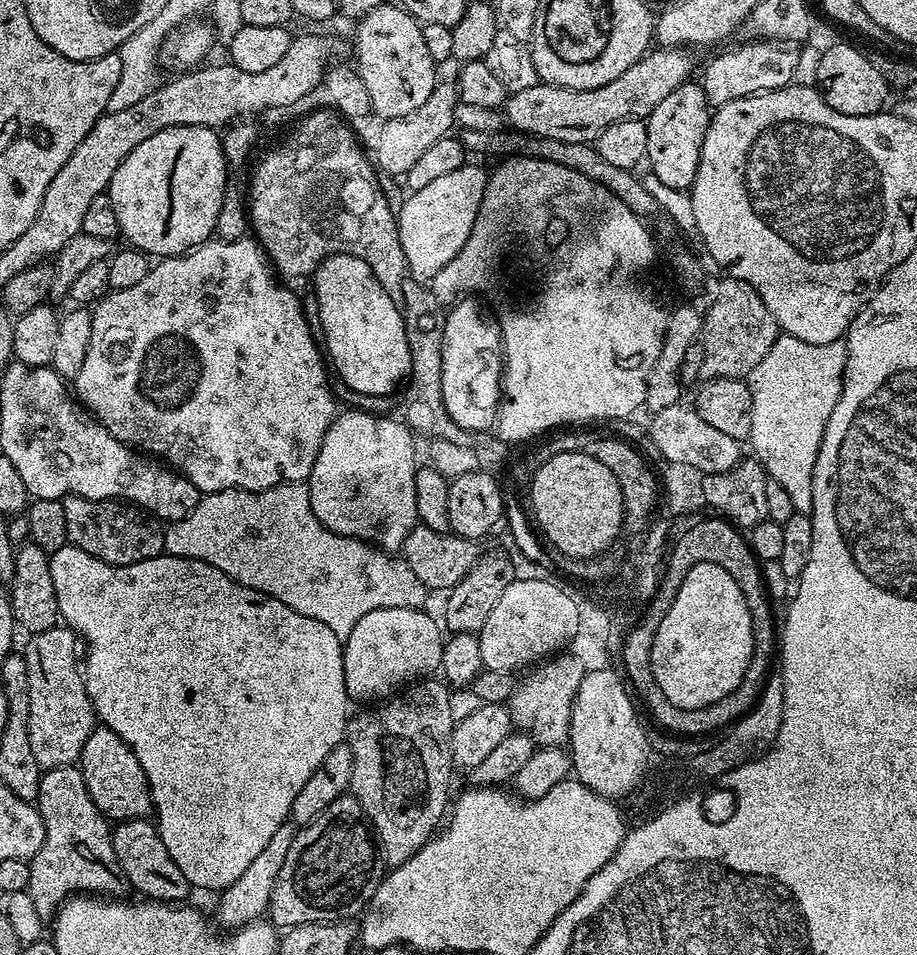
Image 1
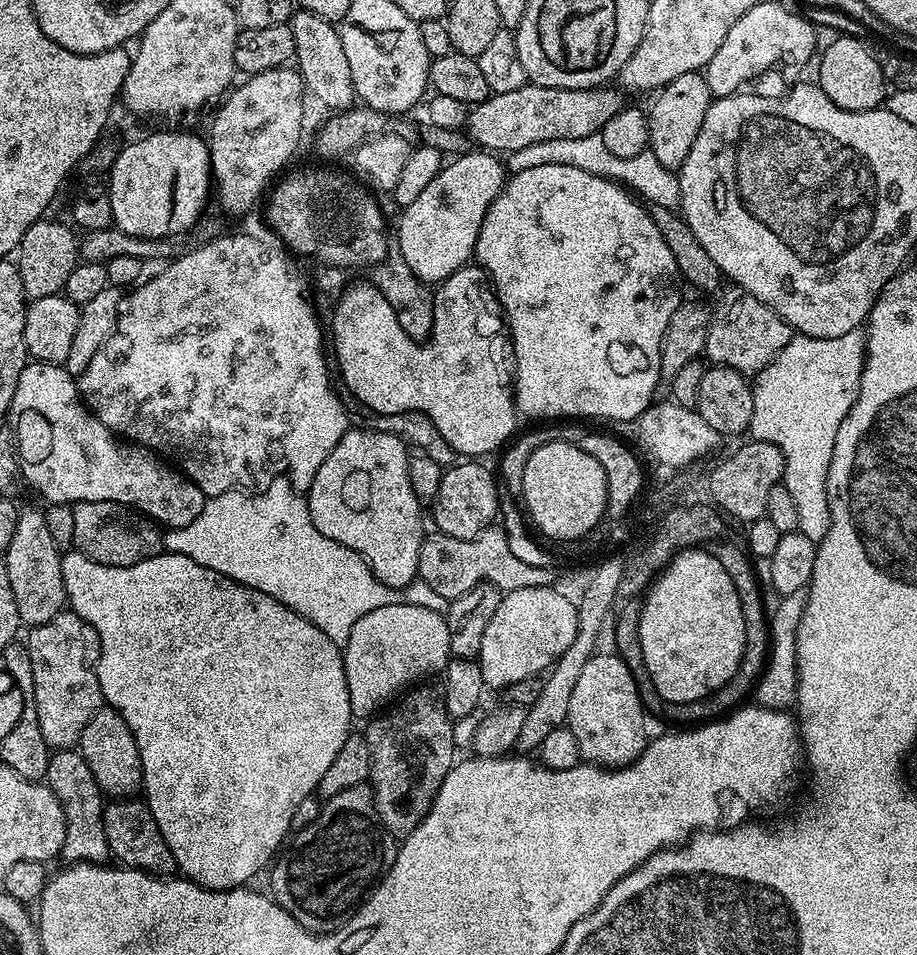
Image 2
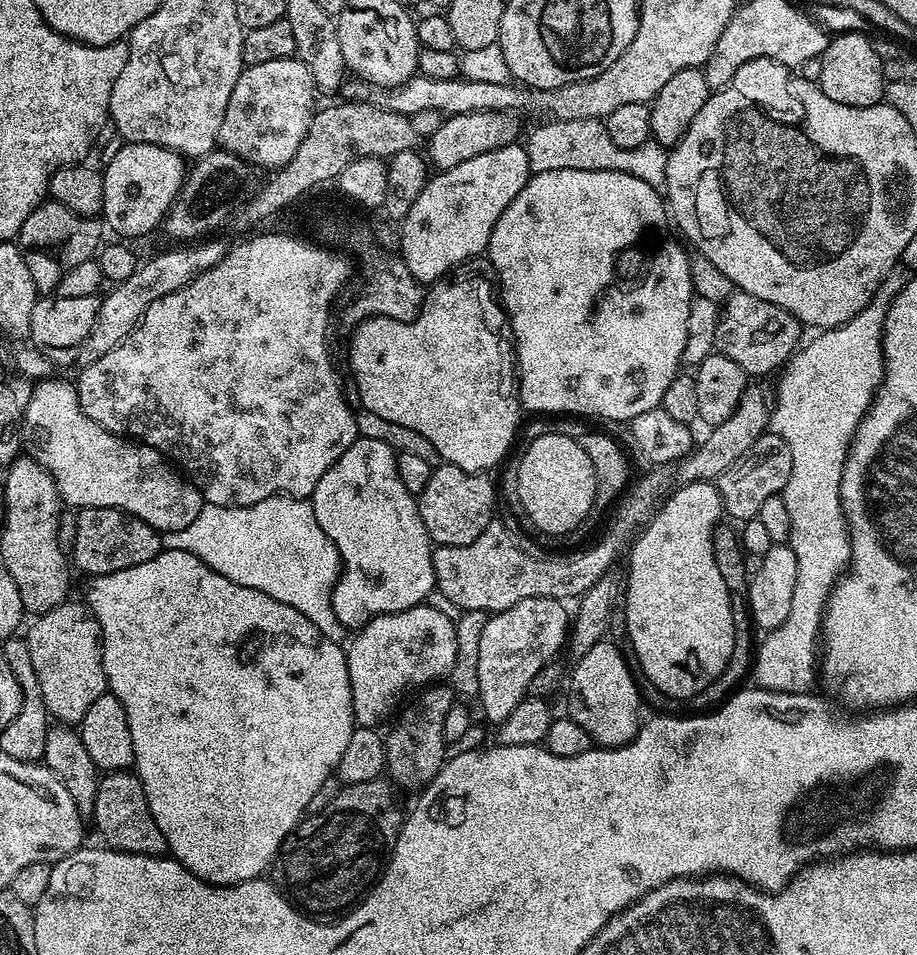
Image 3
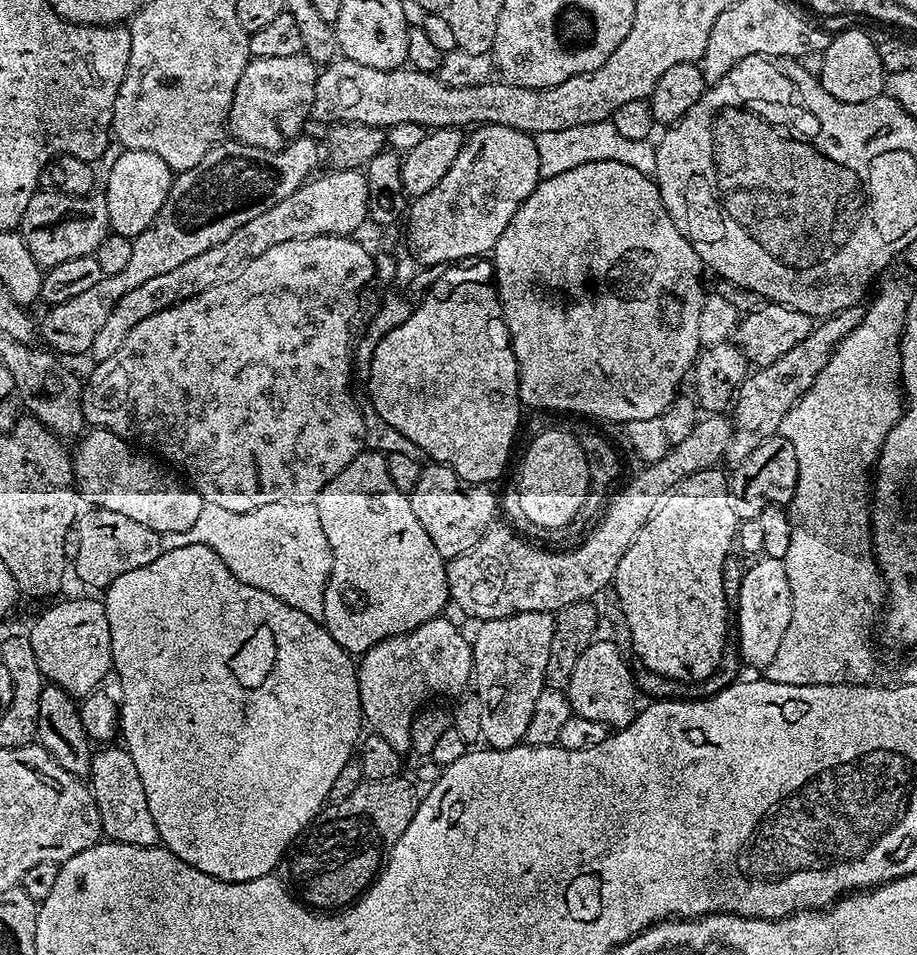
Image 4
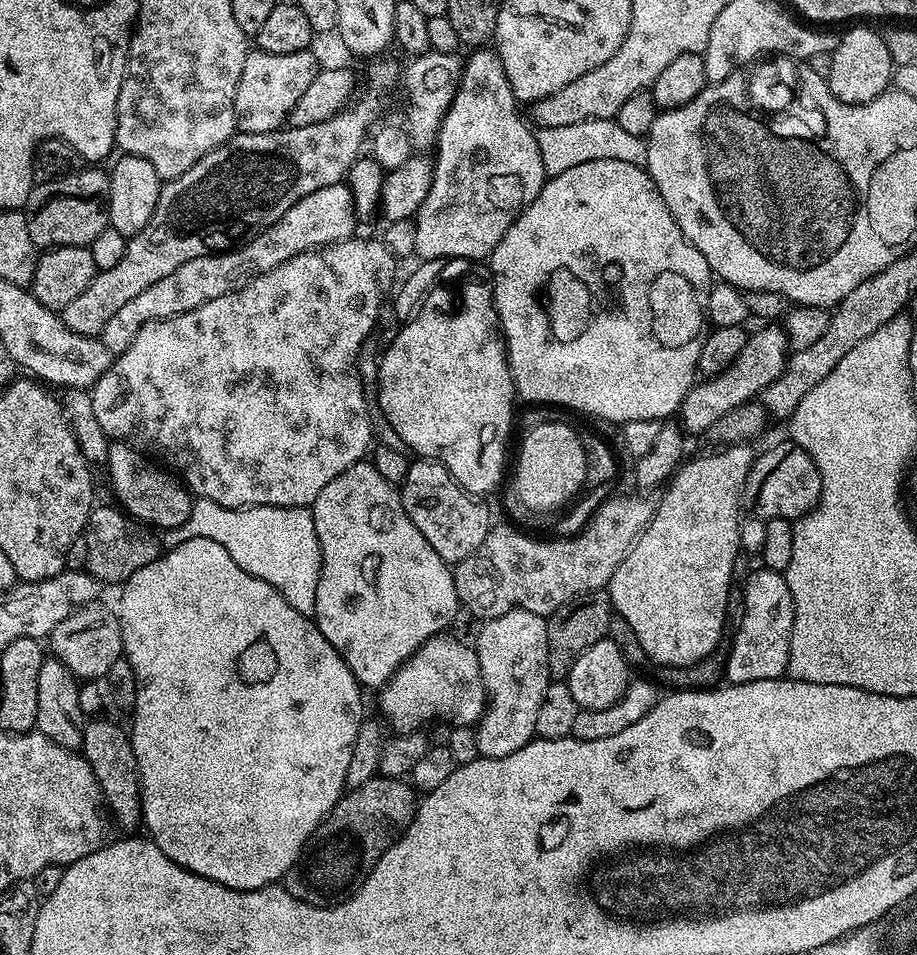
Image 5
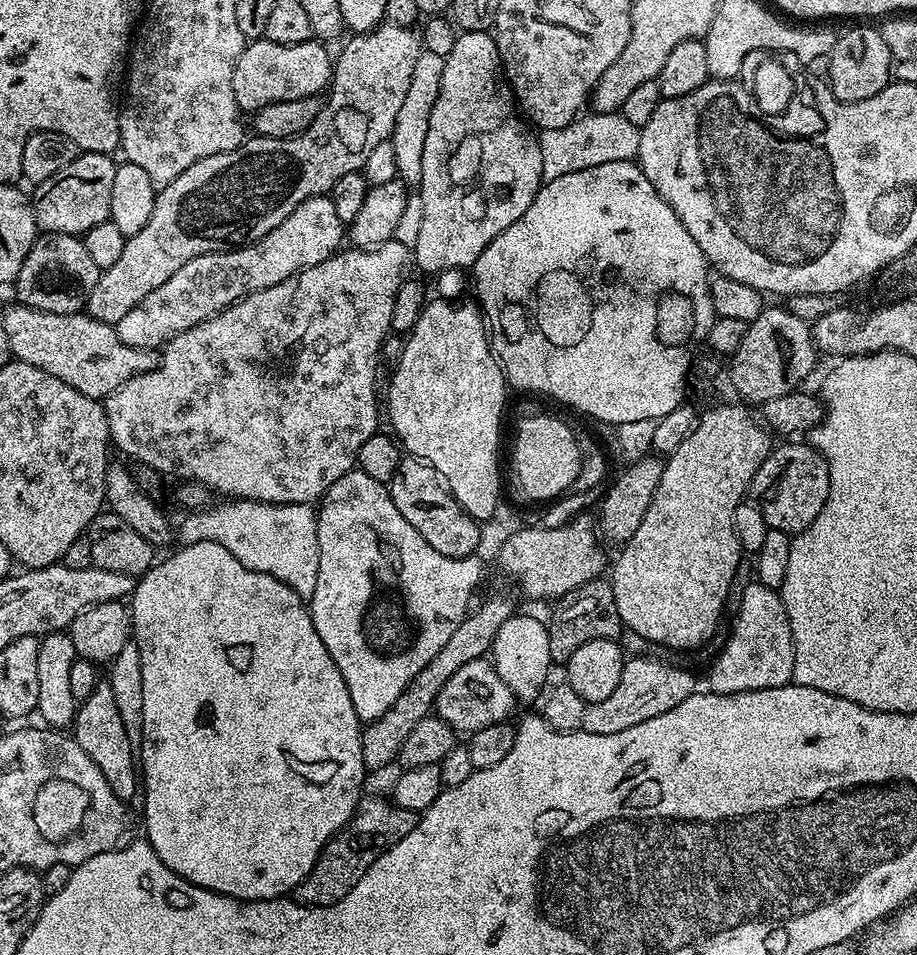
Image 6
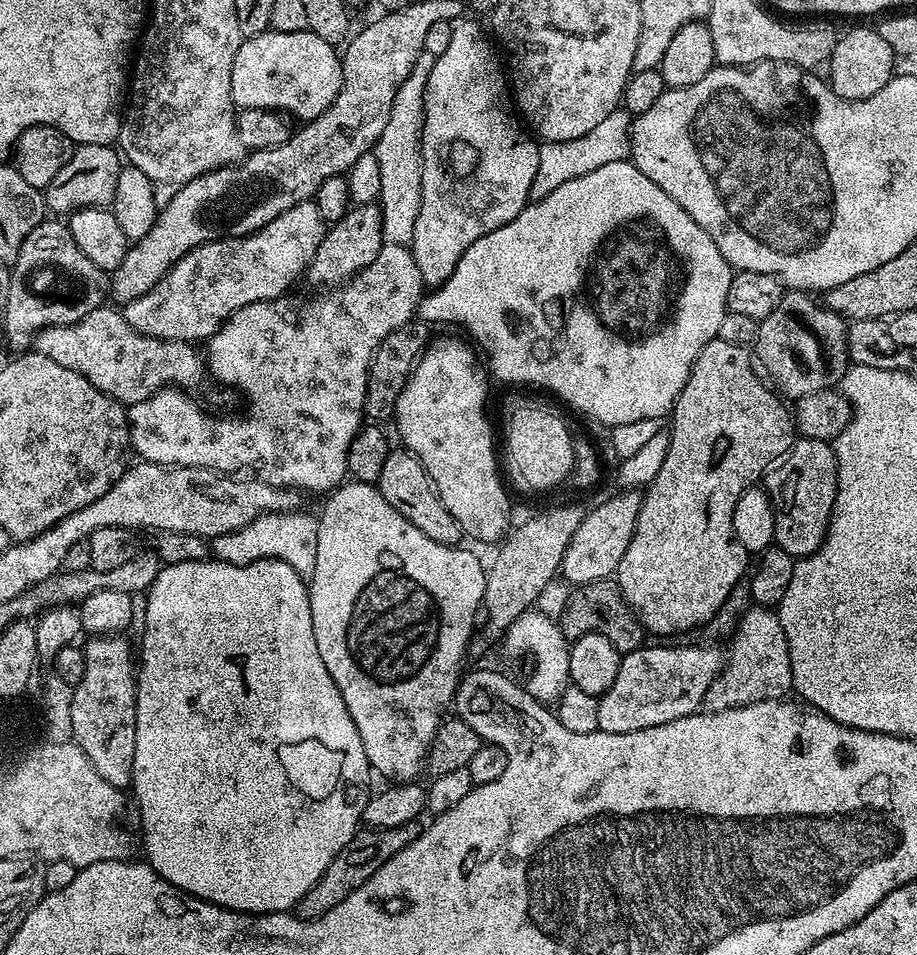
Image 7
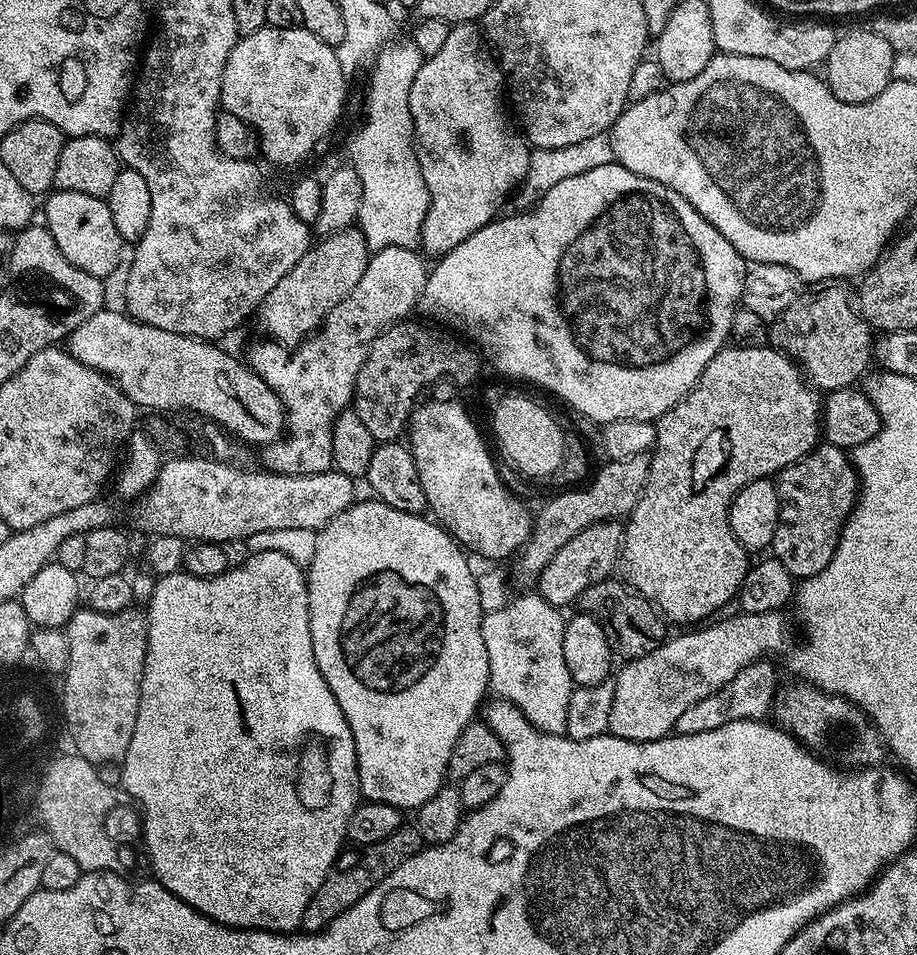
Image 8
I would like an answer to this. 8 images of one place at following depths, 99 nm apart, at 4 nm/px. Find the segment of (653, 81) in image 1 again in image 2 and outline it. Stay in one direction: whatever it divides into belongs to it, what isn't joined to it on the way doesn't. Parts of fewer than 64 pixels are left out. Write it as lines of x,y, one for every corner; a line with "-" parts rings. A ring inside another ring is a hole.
531,82
521,86
518,90
498,92
475,105
469,111
466,125
467,135
473,145
493,154
507,154
514,150
523,150
526,146
534,146
534,142
550,142
554,138
586,138
595,136
618,114
618,110
626,107
626,96
623,91
612,86
599,88
551,88
538,86

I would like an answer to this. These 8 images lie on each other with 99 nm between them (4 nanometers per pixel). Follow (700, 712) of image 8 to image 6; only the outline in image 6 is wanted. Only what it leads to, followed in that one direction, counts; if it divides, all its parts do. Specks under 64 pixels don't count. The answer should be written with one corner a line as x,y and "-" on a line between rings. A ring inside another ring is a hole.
759,582
751,583
740,596
728,641
723,642
719,654
707,669
707,687
717,694
766,690
793,683
794,646
786,606
777,589
767,588

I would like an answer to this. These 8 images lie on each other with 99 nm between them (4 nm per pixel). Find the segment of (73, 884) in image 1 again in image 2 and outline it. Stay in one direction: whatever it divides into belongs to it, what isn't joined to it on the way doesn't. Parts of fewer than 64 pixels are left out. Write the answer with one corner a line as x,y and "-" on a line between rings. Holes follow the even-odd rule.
56,750
48,757
48,775
46,783
60,800
66,818
66,836
64,838
63,859
68,862
86,864
103,864
110,853
104,829
105,797
98,782
94,782
94,774
90,774
90,766
80,757
76,750

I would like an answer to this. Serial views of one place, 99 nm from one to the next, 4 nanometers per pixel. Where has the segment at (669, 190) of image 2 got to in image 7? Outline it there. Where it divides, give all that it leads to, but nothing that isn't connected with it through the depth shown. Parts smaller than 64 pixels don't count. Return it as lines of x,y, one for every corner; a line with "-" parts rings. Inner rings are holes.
623,110
610,113
603,122
598,122
594,130
582,134
582,138
570,138
570,142
544,142
540,144
538,158
538,174
534,174
534,186
530,186
529,201
546,198
562,182
570,182
570,178
582,178
582,174
590,174
590,170
598,170
609,162
622,162
632,155
632,121

